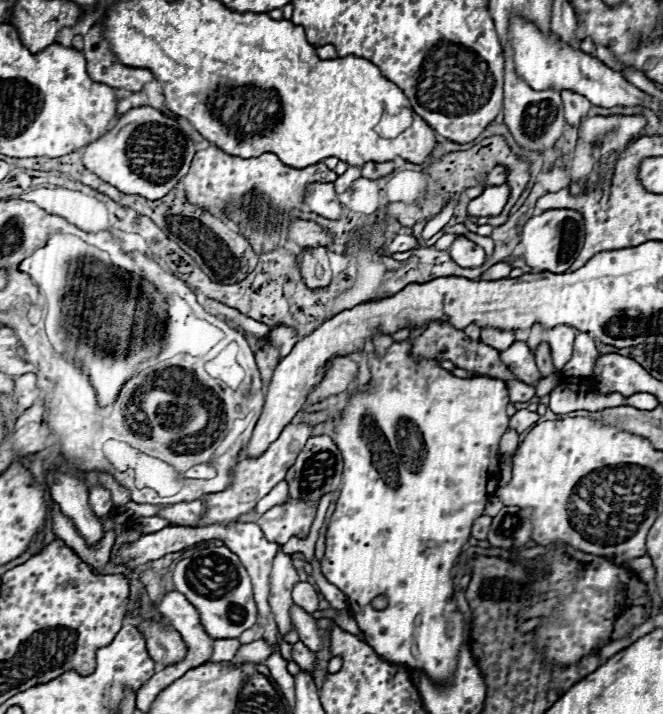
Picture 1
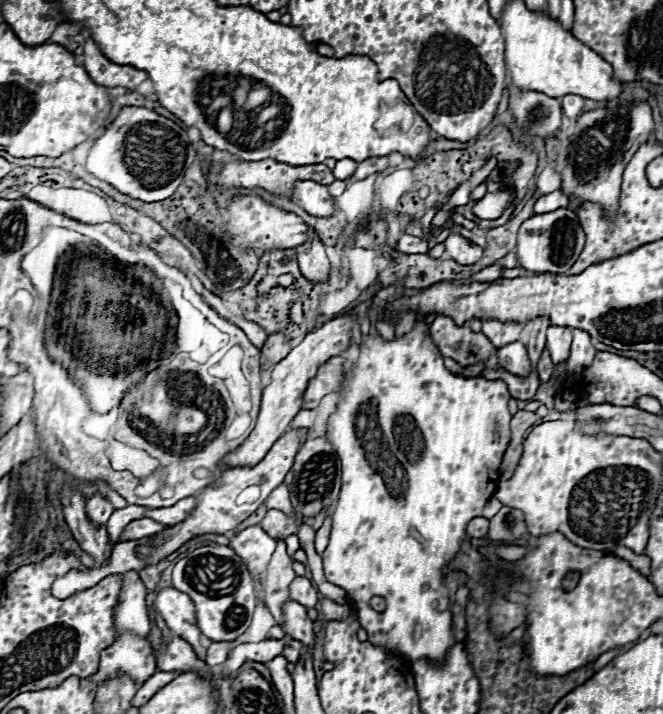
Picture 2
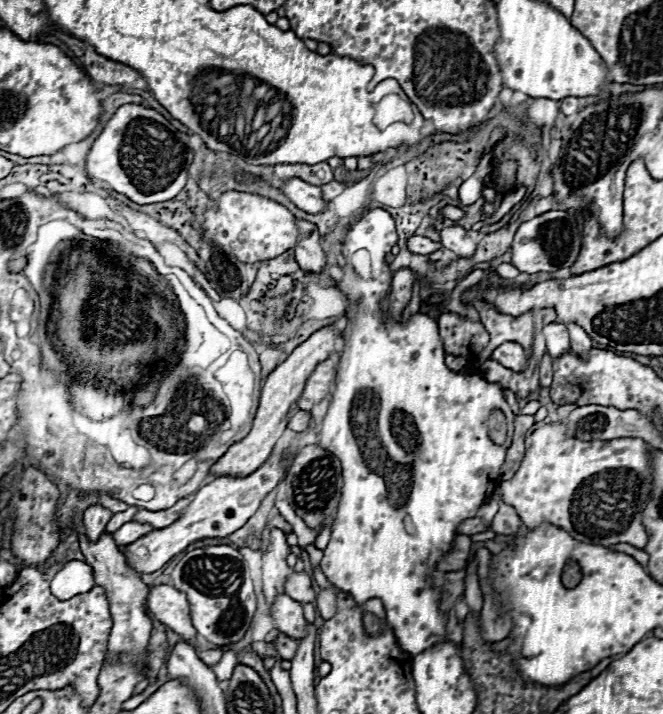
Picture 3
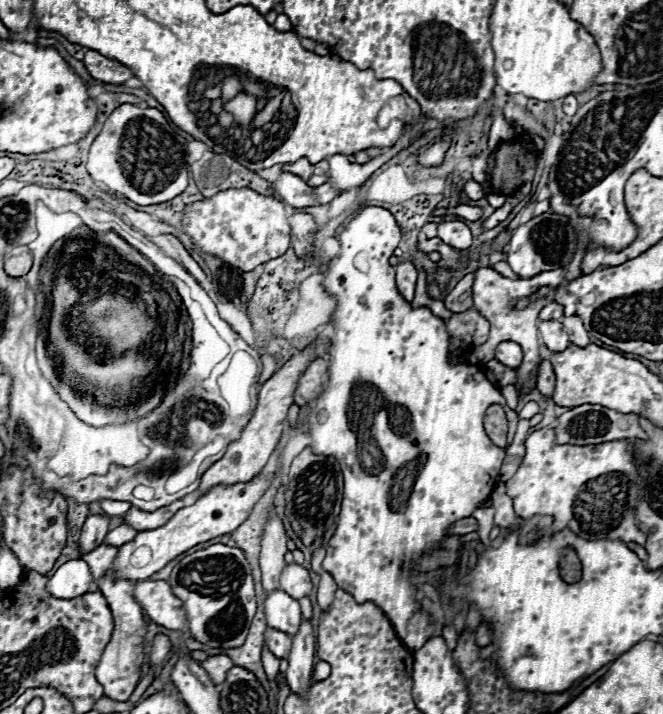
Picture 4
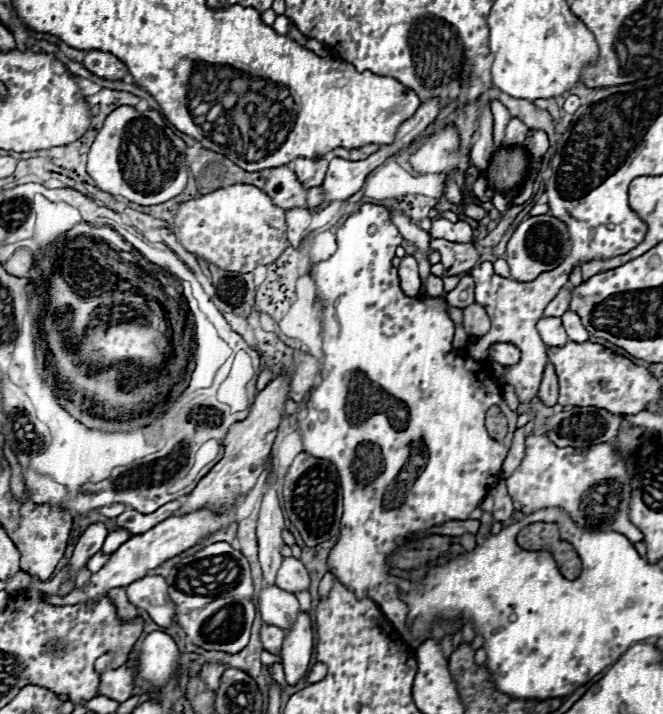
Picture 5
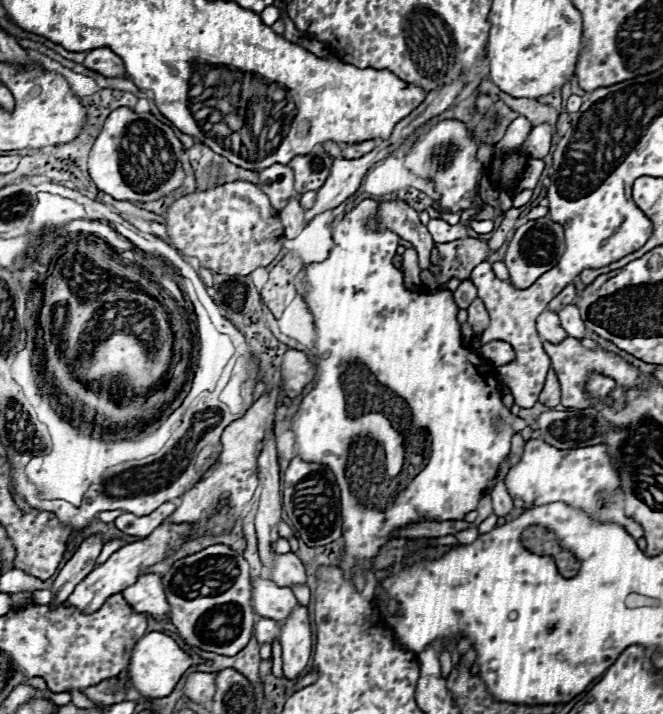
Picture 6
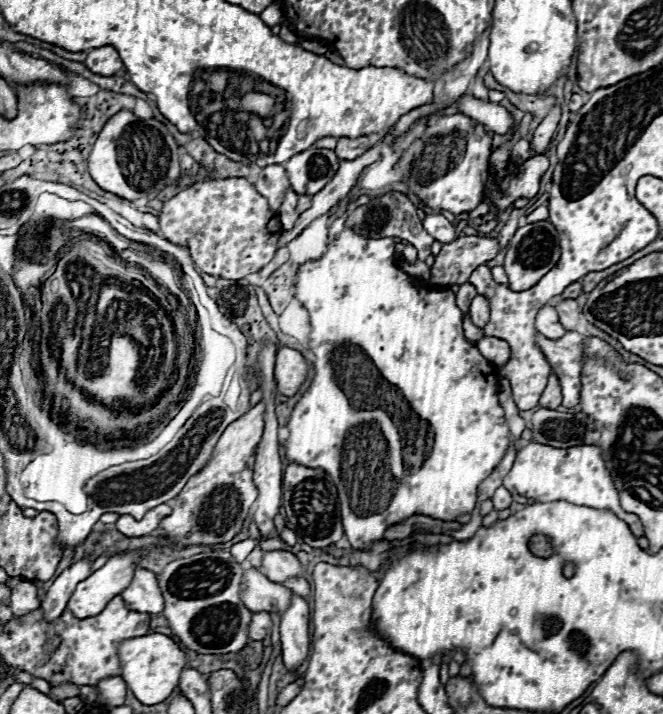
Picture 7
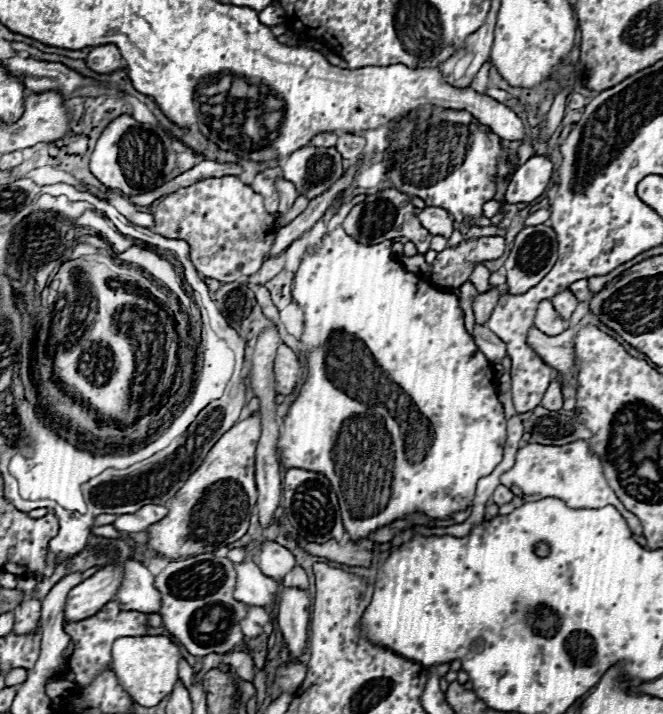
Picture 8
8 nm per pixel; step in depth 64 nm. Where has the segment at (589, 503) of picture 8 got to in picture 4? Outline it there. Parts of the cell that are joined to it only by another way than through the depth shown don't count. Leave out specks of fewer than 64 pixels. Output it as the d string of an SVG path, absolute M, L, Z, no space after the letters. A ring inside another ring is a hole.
M538 430L526 438L526 456L516 474L506 482L506 494L514 500L514 510L524 520L532 518L534 514L552 514L558 528L568 526L586 540L622 538L624 542L636 542L644 546L646 534L632 522L634 504L638 500L638 484L640 476L628 440L572 446L572 444L556 444L552 430Z

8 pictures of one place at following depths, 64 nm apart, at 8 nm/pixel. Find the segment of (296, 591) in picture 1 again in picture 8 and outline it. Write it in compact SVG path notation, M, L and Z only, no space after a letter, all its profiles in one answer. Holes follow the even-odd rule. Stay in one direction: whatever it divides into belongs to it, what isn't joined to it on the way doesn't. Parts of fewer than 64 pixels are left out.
M264 540L264 544L260 544L258 548L260 548L258 566L270 578L284 578L296 566L292 552L274 540Z

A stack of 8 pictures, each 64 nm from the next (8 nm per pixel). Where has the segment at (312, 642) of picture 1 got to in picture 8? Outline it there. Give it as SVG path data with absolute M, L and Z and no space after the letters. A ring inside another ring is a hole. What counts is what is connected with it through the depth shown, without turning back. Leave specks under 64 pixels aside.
M240 562L236 564L236 588L234 598L248 604L248 606L268 606L274 602L276 582L270 576L264 576L254 562Z

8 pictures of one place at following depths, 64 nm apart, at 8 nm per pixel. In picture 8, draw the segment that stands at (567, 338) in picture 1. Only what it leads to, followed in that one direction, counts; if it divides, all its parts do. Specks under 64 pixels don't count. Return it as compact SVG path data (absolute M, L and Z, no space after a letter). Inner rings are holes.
M542 300L540 302L534 326L538 330L542 330L544 334L548 334L548 336L556 336L556 334L562 334L566 330L566 324L564 324L562 316L554 310L554 306L552 306L550 300Z

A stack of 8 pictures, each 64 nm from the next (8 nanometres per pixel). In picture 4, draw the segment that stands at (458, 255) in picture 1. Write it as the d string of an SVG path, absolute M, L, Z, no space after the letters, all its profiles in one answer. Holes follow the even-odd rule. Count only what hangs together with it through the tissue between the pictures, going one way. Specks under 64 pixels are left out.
M460 220L438 222L438 238L442 238L446 244L450 244L458 250L468 250L472 246L470 228Z

